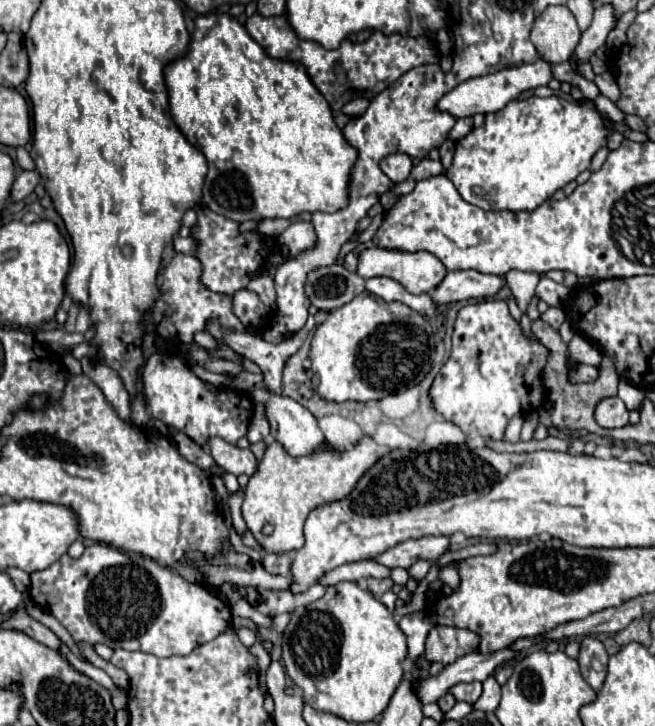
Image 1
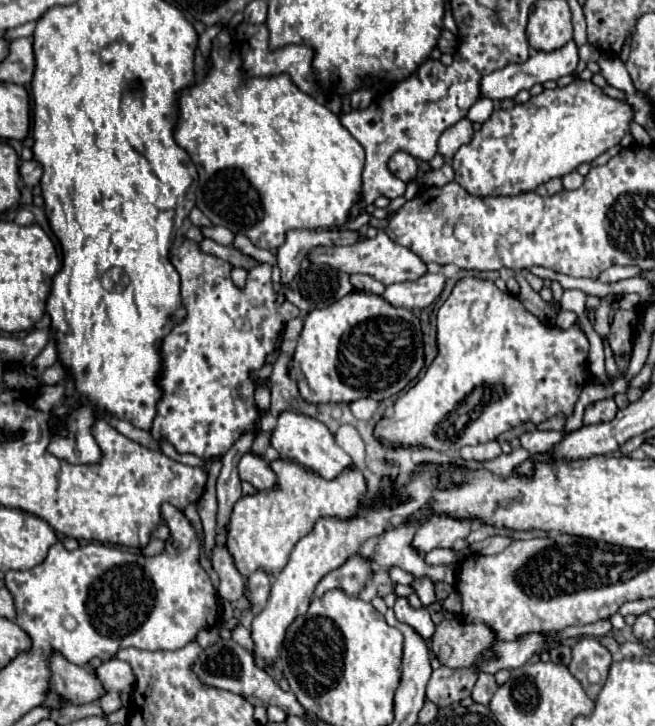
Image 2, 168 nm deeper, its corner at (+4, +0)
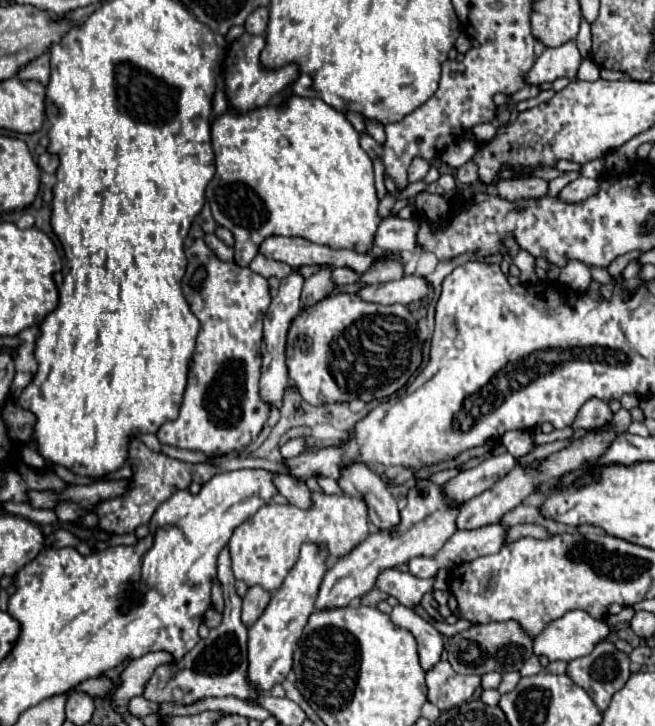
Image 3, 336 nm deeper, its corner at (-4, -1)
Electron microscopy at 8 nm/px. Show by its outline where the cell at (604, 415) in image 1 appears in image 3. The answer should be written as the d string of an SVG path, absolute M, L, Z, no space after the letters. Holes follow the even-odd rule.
M592 398L580 408L572 428L584 428L584 430L600 428L600 426L606 426L612 420L612 416L614 416L614 412L610 410L608 402Z

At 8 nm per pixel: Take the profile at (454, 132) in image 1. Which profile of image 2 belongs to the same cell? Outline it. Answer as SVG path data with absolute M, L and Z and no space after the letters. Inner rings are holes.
M482 97L476 101L476 105L472 105L472 109L468 111L468 119L470 121L478 121L484 123L492 113L492 101L488 97Z

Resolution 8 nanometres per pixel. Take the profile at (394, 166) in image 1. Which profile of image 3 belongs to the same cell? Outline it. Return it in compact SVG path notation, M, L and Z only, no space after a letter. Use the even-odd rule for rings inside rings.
M414 158L412 164L410 164L410 168L408 168L408 180L410 180L410 182L420 182L420 180L424 180L428 168L430 168L430 164L428 164L424 158Z

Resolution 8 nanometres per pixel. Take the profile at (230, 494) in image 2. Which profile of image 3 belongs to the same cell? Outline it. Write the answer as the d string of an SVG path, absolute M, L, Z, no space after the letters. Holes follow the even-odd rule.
M228 546L222 548L218 556L218 578L224 590L224 620L218 628L210 630L206 640L200 640L180 662L174 662L174 666L158 666L156 672L152 674L150 682L146 684L144 698L150 702L174 702L172 692L180 690L182 692L182 704L192 704L200 698L208 696L234 696L240 700L256 700L262 692L252 686L248 680L248 630L240 620L240 608L242 608L242 598L234 590L234 574L232 574L232 560Z

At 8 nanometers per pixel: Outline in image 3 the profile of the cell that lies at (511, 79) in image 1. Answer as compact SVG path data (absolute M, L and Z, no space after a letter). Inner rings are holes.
M566 42L566 46L546 48L544 54L524 76L524 82L530 86L540 86L544 82L554 82L560 76L576 78L582 56L576 48L576 42Z

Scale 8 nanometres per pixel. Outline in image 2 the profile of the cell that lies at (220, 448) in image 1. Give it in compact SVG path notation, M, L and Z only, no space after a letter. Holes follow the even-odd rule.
M246 453L246 455L240 459L238 475L240 475L242 481L248 481L250 485L254 485L254 487L260 489L260 491L278 487L278 479L276 479L276 473L272 471L270 463L264 461L262 457L252 455L252 453Z

